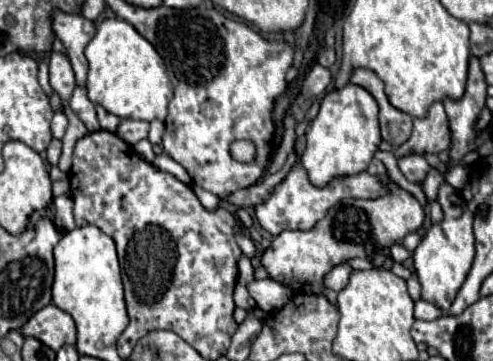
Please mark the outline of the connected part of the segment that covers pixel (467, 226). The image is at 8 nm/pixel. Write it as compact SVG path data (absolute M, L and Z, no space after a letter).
M446 182L438 188L438 204L442 206L444 218L438 224L432 224L422 236L418 248L414 250L414 268L422 284L422 298L436 304L444 312L454 302L474 258L474 238L472 238L472 216L468 216L466 202L462 196Z

